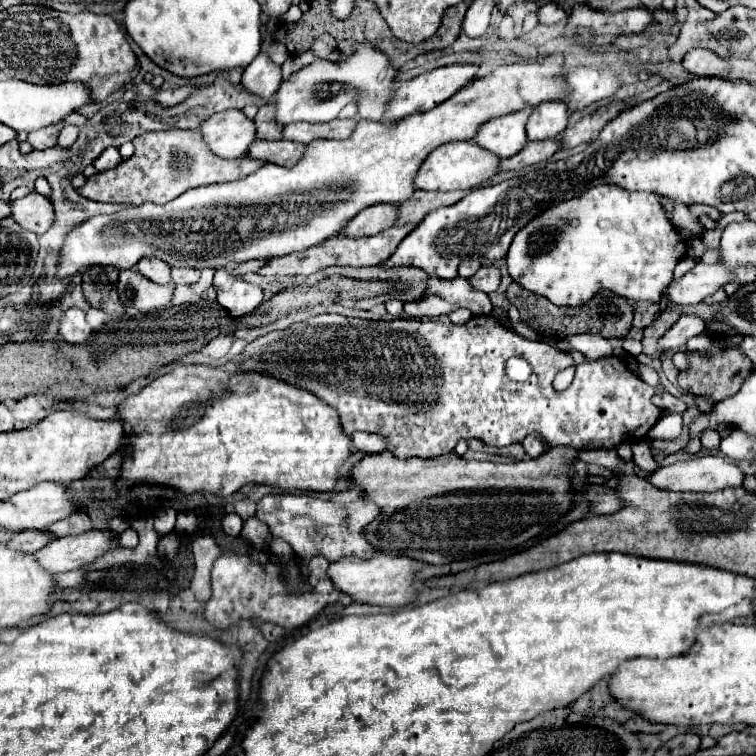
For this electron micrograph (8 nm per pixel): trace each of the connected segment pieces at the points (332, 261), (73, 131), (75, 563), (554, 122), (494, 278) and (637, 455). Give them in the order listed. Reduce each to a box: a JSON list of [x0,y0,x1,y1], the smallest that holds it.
[[260,225,414,277],[58,125,78,147],[36,529,120,573],[526,101,568,141],[470,265,502,293],[631,441,659,472]]

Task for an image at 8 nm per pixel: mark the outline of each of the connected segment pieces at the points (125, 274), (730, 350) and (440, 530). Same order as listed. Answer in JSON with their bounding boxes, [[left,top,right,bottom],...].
[[118,269,174,313],[678,337,754,401],[352,451,592,563]]

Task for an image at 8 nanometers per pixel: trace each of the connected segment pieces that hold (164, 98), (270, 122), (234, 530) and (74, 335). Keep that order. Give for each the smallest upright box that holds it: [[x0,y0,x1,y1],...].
[[156,87,194,107],[254,103,282,141],[222,513,243,537],[60,307,92,345]]

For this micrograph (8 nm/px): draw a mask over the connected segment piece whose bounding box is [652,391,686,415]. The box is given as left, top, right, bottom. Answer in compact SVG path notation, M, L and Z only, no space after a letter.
M664 391L664 393L660 393L660 395L654 395L652 401L654 401L654 405L658 405L658 407L664 409L664 415L666 415L666 413L674 413L674 411L676 411L676 413L684 413L684 411L686 411L686 403L678 405L676 397L672 397L668 391Z

